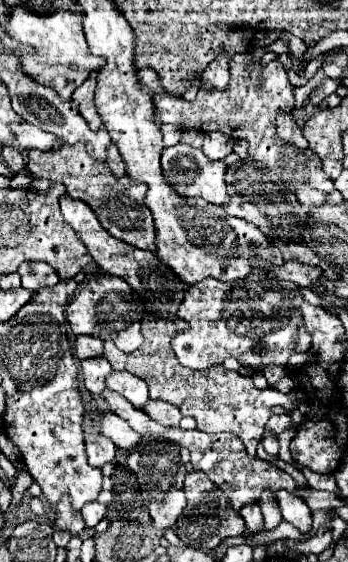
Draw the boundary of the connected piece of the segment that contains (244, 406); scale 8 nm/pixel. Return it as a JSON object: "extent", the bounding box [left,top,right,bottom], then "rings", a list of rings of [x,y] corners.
{"extent":[103,317,312,457],"rings":[[[147,317],[147,319],[143,319],[143,329],[149,329],[149,345],[143,343],[137,351],[123,353],[113,343],[105,341],[103,357],[111,363],[113,369],[129,371],[129,373],[141,377],[149,385],[151,399],[169,401],[175,407],[179,407],[183,415],[193,417],[197,421],[199,431],[205,431],[205,433],[229,431],[229,433],[237,435],[243,441],[245,451],[251,457],[255,457],[255,447],[259,445],[259,437],[265,431],[265,423],[271,417],[273,405],[281,405],[287,411],[300,409],[303,414],[312,413],[306,402],[293,401],[293,399],[289,399],[287,393],[281,393],[275,389],[259,391],[253,387],[251,377],[243,377],[237,371],[227,371],[223,365],[215,365],[215,367],[209,367],[203,371],[183,367],[177,361],[177,357],[169,345],[169,337],[188,328],[188,323],[181,319],[167,321],[167,319]]]}

